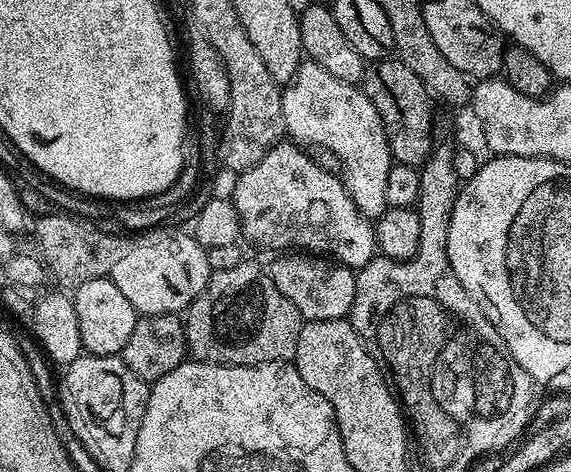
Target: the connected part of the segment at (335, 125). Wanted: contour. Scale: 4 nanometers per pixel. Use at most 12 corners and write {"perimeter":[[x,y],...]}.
{"perimeter":[[304,61],[280,100],[297,144],[332,151],[369,221],[394,160],[363,90]]}

